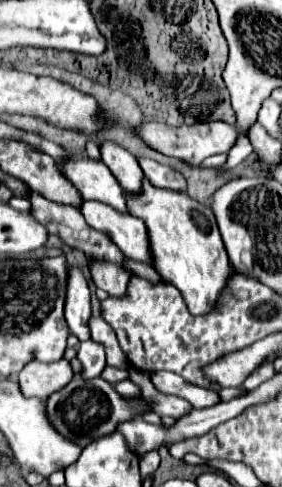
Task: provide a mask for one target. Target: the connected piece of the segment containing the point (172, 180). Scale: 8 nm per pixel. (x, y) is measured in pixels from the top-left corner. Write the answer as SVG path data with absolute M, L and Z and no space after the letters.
M139 157L137 159L145 177L151 181L151 185L155 187L163 187L163 189L175 189L175 191L185 191L187 189L187 183L185 183L185 177L175 171L173 167L169 165L161 165L153 159L147 159L147 157Z

